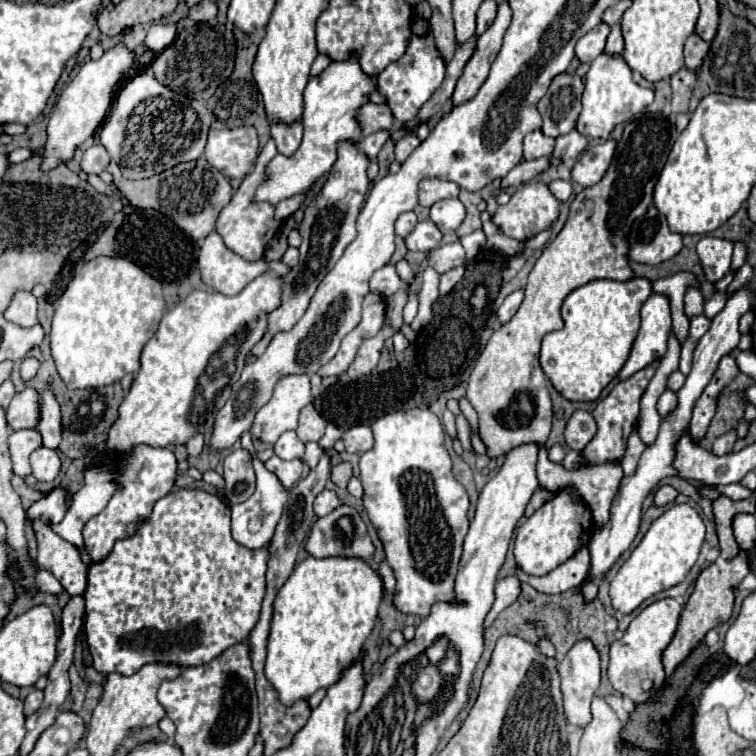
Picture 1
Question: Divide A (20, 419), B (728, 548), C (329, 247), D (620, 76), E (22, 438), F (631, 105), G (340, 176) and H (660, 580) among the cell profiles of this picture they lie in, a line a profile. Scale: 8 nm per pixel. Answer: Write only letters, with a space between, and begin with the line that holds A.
A
B
C G
D F
E
H

